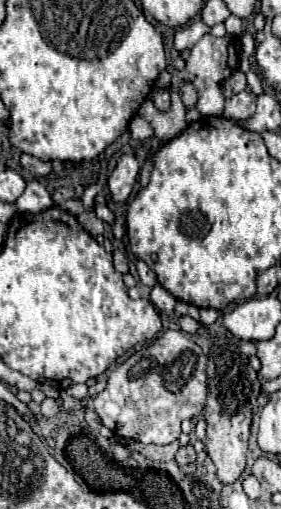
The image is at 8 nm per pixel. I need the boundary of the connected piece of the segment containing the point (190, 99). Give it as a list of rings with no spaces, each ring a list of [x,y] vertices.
[[[184,83],[184,85],[180,87],[180,95],[186,107],[196,105],[196,101],[198,101],[198,89],[196,89],[194,85],[190,85],[190,83]]]

